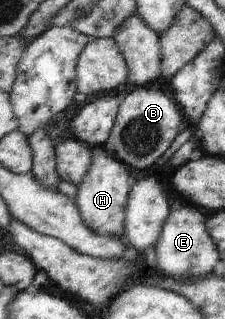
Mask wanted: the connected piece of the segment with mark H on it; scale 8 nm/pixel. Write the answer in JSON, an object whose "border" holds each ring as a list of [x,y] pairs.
{"border":[[[91,148],[93,156],[91,166],[78,186],[76,205],[85,226],[95,234],[107,238],[122,238],[125,234],[125,206],[133,183],[133,178],[125,164],[105,148]]]}

